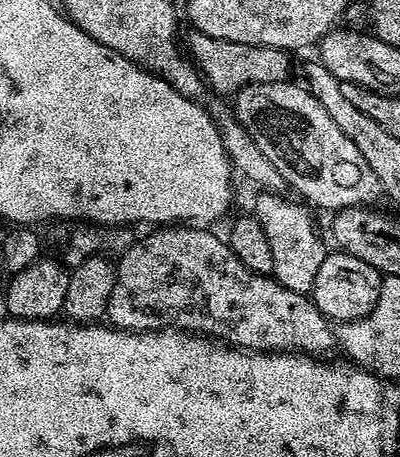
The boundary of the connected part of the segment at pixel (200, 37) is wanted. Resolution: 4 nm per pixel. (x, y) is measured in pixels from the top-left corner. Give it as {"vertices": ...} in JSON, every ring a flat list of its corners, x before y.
{"vertices":[[192,29,190,33,187,42,185,38,186,49,200,75,205,79,206,85,210,89,212,86,219,93,216,95,233,96,241,88,253,84,273,84,274,82,288,81,287,58,289,58,289,54,286,50,278,50,268,46,254,46,253,44,237,44,233,40,221,40,213,36,205,36,196,29]]}

